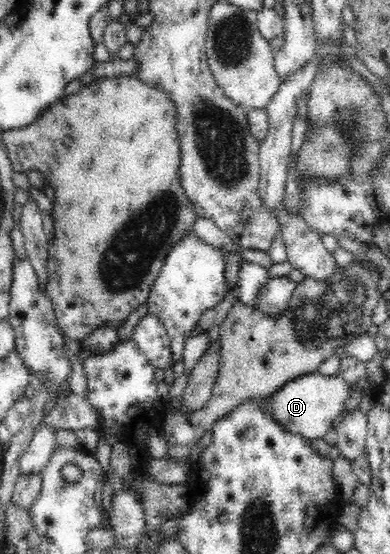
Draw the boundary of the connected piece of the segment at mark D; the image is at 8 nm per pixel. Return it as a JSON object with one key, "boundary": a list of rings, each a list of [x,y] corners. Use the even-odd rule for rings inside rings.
{"boundary":[[[318,371],[286,382],[282,389],[264,398],[268,416],[284,430],[306,440],[322,439],[331,429],[332,421],[344,413],[344,405],[355,388],[346,384],[340,375],[325,377]]]}

